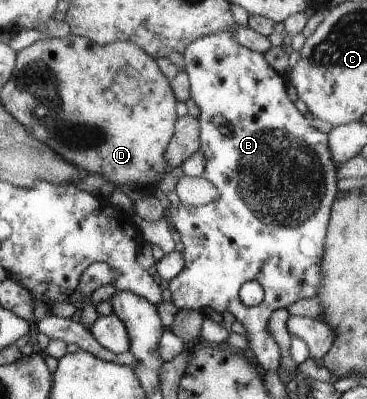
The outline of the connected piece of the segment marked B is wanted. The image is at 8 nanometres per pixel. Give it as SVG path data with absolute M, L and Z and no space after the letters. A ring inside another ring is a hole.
M231 30L192 42L184 59L191 98L200 109L200 149L206 158L203 174L218 190L220 197L212 203L197 206L186 205L179 199L176 207L170 204L166 209L169 225L180 233L184 244L181 254L185 261L183 270L169 281L171 300L178 309L232 313L247 331L249 354L265 370L277 370L280 347L268 335L268 320L276 309L287 309L295 301L319 294L331 205L340 193L336 186L338 165L331 156L327 134L312 129L310 121L294 107L286 89L286 76L278 75L260 52L240 45ZM215 115L222 115L228 124L223 127L214 125L212 117ZM247 281L262 285L262 303L247 306L240 301L240 287Z

